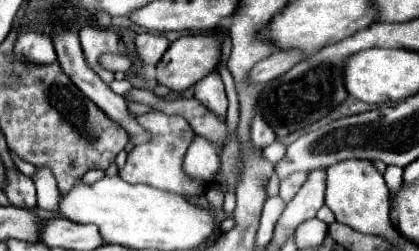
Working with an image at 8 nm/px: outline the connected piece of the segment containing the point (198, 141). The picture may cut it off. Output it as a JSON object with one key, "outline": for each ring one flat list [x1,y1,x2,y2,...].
{"outline":[[196,135,184,157,184,173,206,184,214,183,218,179,216,173,220,171,222,147,224,145,216,145,216,143,212,145,204,137]]}

